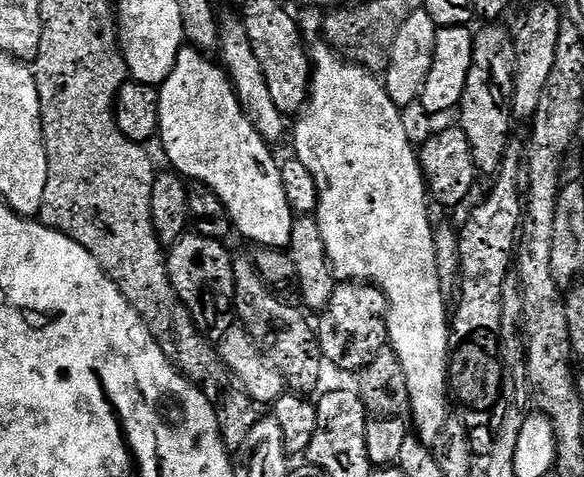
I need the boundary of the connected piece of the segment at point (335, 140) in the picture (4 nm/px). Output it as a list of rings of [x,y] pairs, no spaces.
[[[317,41],[311,44],[310,58],[312,61],[312,84],[308,86],[308,102],[303,111],[295,120],[296,128],[291,128],[292,147],[294,157],[310,169],[310,177],[316,182],[316,210],[314,217],[318,221],[318,229],[322,229],[322,242],[326,244],[326,253],[332,266],[332,274],[340,281],[363,281],[379,287],[388,298],[388,341],[392,352],[402,361],[402,373],[406,373],[406,389],[408,390],[408,406],[410,408],[411,422],[414,424],[415,434],[421,443],[435,445],[444,434],[449,422],[448,399],[450,403],[450,388],[448,386],[448,337],[450,334],[450,311],[444,308],[446,293],[440,288],[440,278],[436,268],[436,254],[434,253],[434,222],[428,216],[428,203],[430,192],[428,184],[424,182],[424,171],[420,167],[420,156],[417,148],[412,147],[412,139],[408,136],[408,127],[404,124],[405,112],[390,97],[387,87],[373,72],[367,71],[357,63],[349,63],[341,55],[337,55],[327,43]]]

